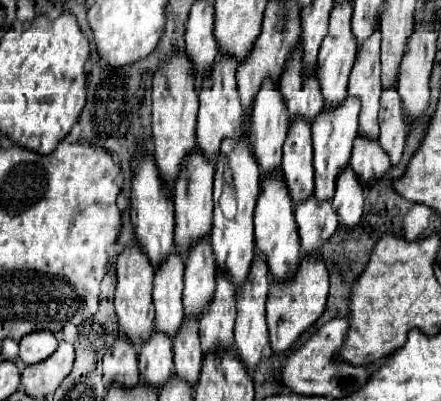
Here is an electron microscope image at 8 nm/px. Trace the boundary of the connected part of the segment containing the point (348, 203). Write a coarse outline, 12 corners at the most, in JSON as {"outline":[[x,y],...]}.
{"outline":[[351,167],[337,175],[333,207],[339,221],[355,227],[365,191]]}

